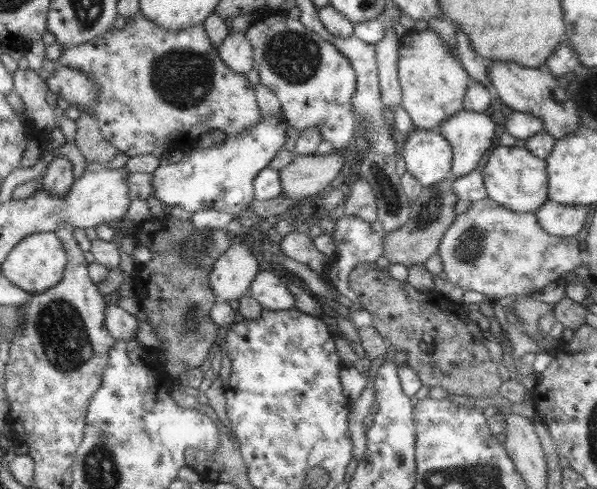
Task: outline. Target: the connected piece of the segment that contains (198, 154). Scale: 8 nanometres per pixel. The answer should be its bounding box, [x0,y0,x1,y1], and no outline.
[152,114,288,216]

